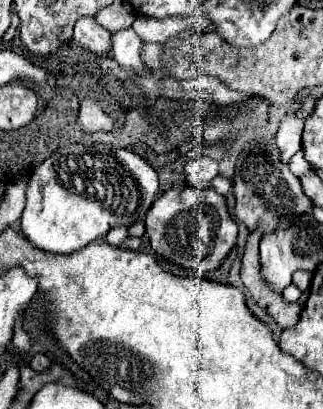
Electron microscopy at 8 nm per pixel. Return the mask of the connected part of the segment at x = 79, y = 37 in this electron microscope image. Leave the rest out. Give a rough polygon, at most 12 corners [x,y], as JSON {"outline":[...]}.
{"outline":[[94,17],[74,25],[74,43],[94,55],[112,51],[110,31]]}

